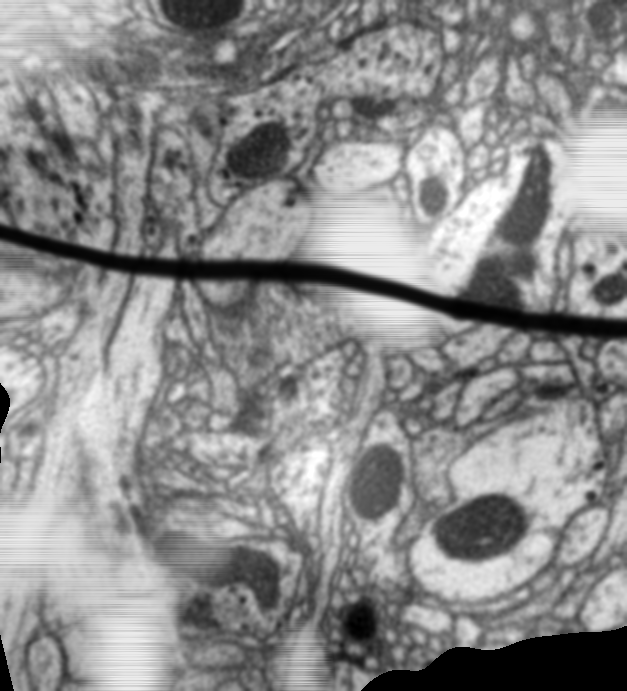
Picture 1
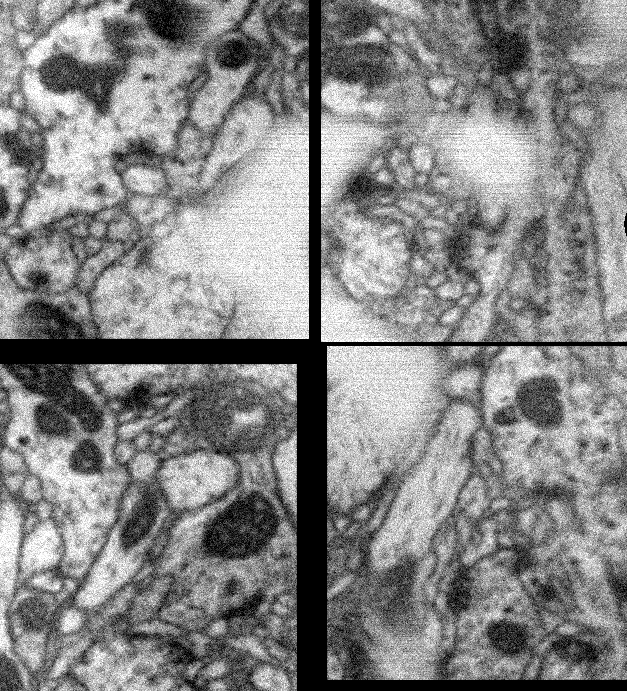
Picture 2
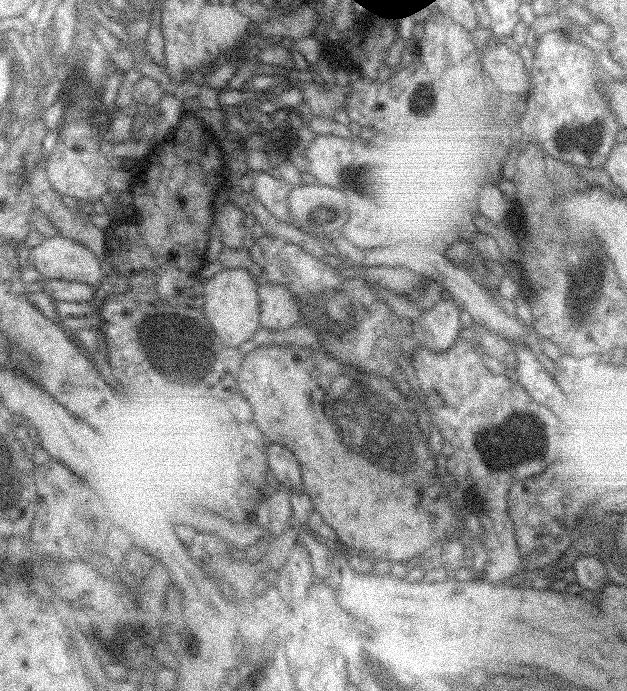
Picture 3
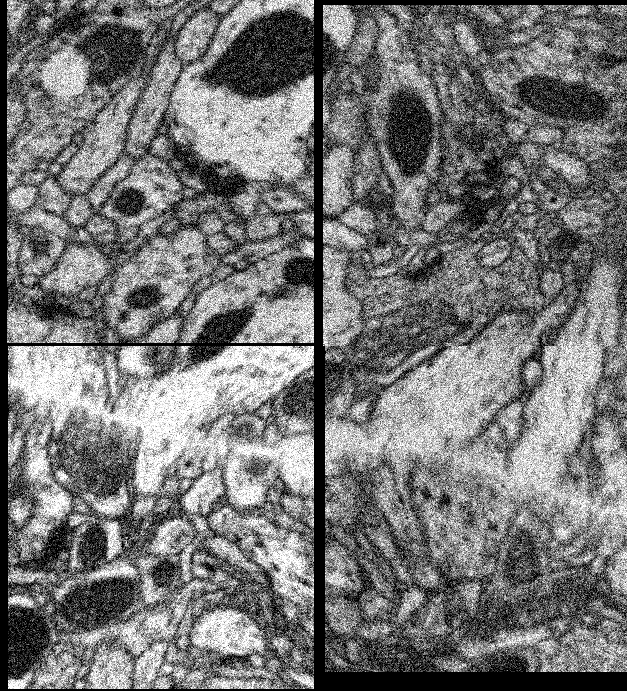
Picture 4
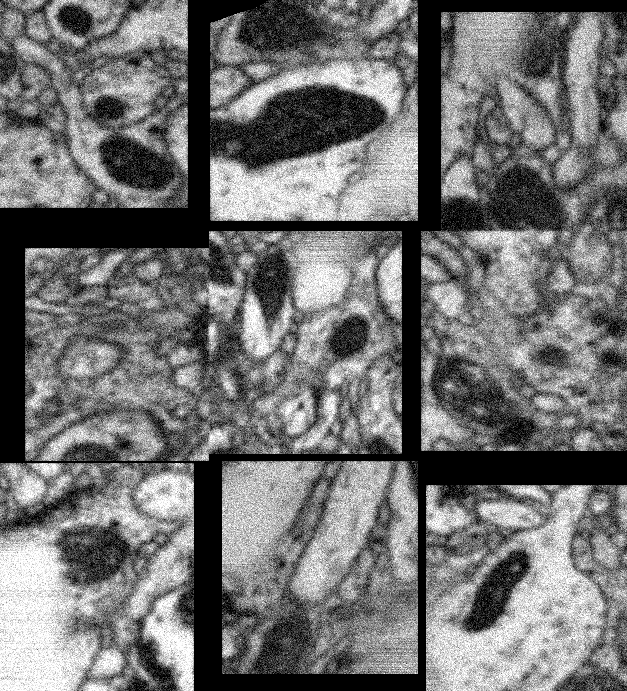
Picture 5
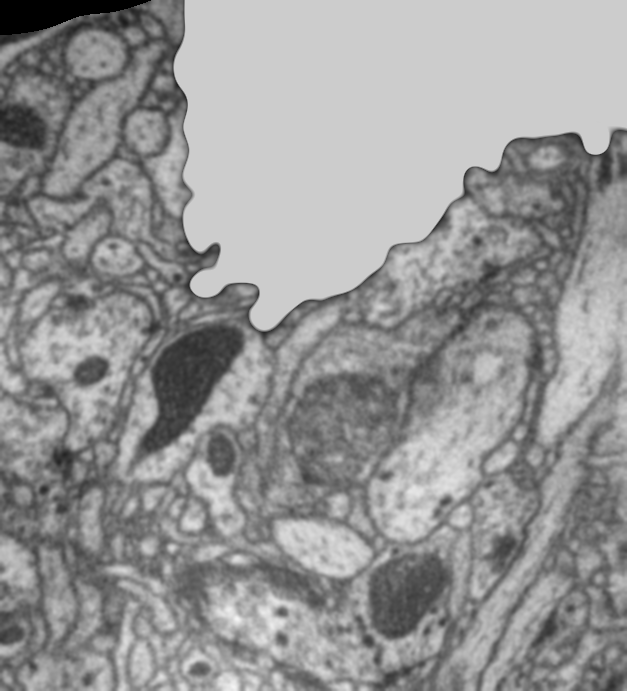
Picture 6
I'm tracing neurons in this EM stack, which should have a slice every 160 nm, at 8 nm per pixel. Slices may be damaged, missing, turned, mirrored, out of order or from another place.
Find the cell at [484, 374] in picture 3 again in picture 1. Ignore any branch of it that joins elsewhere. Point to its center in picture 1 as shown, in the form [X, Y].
[290, 433]

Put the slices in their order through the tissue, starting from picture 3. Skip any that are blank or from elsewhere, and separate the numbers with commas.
3, 6, 1, 4, 5, 2

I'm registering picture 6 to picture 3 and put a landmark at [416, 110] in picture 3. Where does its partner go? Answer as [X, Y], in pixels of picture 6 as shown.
[98, 371]

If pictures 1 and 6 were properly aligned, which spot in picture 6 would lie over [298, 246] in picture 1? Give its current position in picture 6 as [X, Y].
[380, 480]

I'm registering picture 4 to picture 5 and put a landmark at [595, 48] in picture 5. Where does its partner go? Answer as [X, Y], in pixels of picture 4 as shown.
[161, 470]

